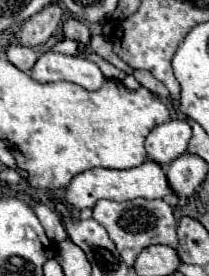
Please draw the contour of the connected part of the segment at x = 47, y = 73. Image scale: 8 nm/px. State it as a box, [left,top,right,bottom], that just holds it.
[29,51,105,91]

